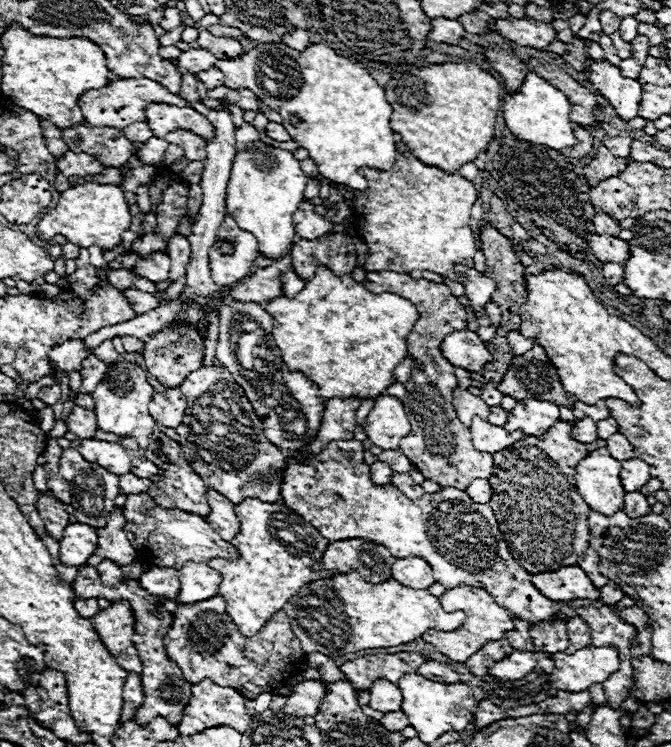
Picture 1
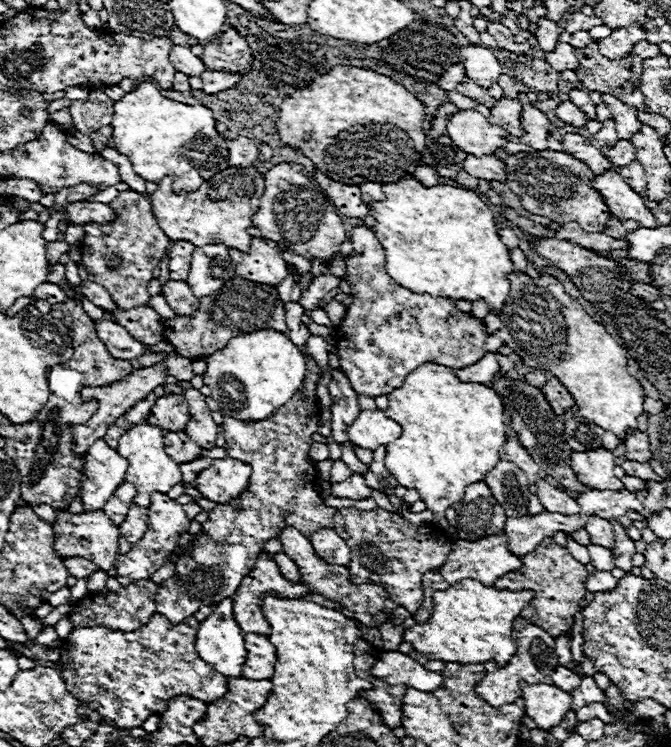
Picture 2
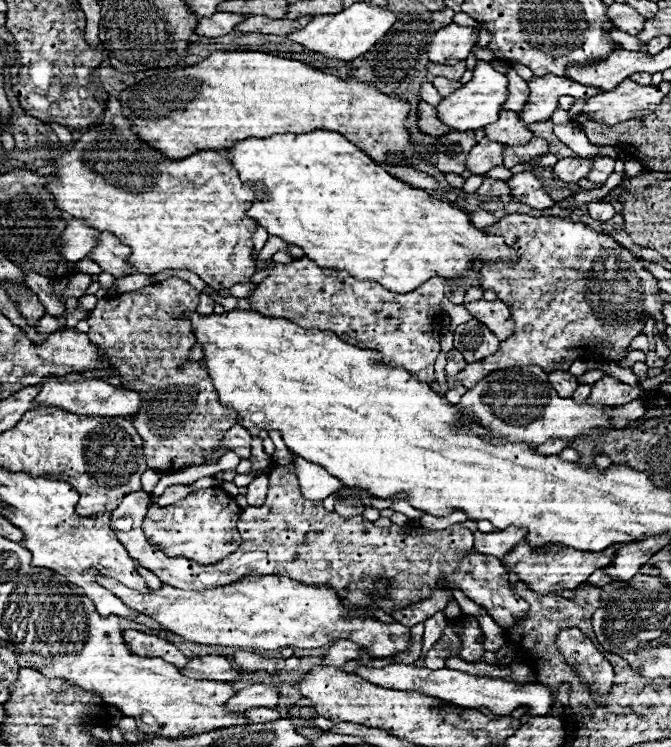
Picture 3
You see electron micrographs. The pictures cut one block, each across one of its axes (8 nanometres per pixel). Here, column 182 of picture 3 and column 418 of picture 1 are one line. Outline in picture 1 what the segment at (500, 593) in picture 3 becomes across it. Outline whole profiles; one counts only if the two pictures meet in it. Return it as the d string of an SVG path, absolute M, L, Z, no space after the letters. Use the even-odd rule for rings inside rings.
M396 558L392 564L392 578L414 590L428 588L436 582L432 568L422 558Z

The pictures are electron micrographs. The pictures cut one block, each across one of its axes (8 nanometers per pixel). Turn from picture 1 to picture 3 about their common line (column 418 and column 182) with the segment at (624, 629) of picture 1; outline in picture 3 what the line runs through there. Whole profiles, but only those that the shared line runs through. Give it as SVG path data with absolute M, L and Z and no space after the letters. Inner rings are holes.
M222 488L194 490L172 506L158 508L152 504L142 522L142 528L148 542L158 546L172 558L182 556L196 560L198 564L216 564L216 560L224 560L224 556L236 552L236 548L240 546L240 534L236 530L240 512L242 508Z

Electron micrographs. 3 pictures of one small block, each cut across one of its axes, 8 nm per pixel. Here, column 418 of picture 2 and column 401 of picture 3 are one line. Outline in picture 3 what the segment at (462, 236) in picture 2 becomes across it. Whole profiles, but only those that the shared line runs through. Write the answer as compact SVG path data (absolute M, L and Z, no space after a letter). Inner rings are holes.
M326 130L308 134L280 134L272 138L248 138L226 150L228 160L240 172L242 182L262 182L270 200L254 202L246 212L266 228L270 236L280 236L292 246L300 246L306 258L324 268L346 270L358 280L376 280L390 292L412 292L432 276L466 278L476 262L516 262L516 250L504 244L502 236L488 234L470 224L464 210L432 198L426 190L410 188L384 172L362 150L344 136Z

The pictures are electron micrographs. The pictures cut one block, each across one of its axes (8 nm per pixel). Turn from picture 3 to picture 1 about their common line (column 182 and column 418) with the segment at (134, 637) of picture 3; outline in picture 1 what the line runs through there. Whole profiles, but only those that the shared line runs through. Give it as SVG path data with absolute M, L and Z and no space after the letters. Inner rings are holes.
M416 652L376 654L376 656L364 656L364 658L346 662L340 666L340 670L346 674L346 678L352 682L354 688L370 690L370 686L376 678L386 678L386 680L398 684L398 680L406 672L416 672L424 660L428 660L428 658L424 658Z

